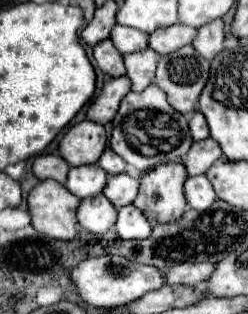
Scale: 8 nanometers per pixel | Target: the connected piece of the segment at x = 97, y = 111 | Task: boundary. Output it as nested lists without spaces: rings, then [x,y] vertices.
[[[116,77],[106,81],[102,87],[102,93],[96,97],[96,101],[88,109],[88,119],[100,125],[110,123],[114,115],[118,113],[120,101],[130,93],[130,85],[132,83],[128,81],[128,77]]]

